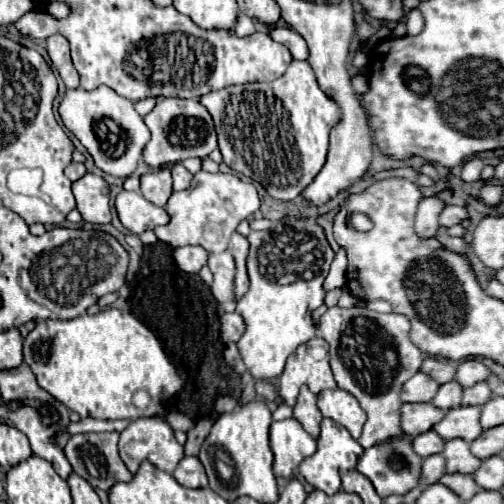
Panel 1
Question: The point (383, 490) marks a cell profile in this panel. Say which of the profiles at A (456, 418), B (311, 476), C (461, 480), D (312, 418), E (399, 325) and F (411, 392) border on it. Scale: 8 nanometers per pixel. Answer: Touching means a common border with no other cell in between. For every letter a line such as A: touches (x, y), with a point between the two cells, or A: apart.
A: apart
B: touches (358, 458)
C: apart
D: apart
E: touches (383, 440)
F: apart

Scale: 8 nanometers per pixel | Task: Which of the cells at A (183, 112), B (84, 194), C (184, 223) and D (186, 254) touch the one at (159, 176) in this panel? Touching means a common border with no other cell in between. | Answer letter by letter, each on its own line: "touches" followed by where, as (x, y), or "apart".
A: touches (159, 167)
B: apart
C: touches (167, 199)
D: apart

